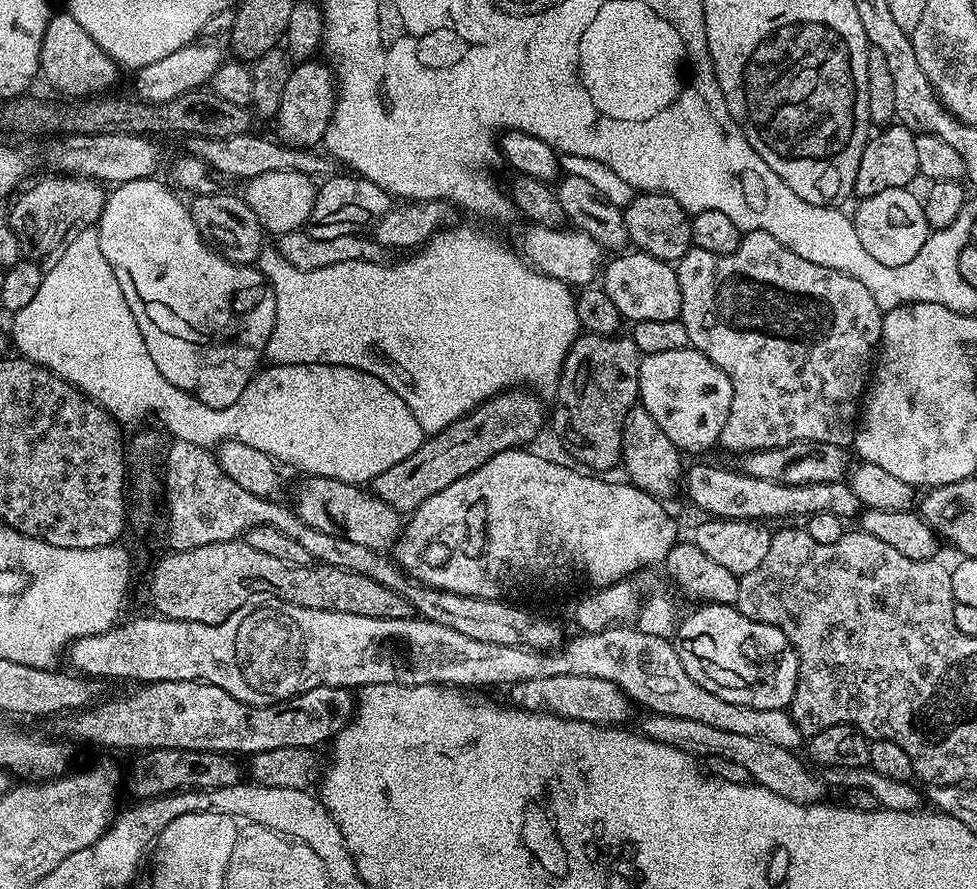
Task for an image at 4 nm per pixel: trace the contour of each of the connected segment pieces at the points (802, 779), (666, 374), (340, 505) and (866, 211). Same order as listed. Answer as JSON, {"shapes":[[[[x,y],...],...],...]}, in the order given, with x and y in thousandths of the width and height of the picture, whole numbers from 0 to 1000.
{"shapes":[[[[670,803],[660,804],[660,810],[653,816],[654,822],[658,827],[664,828],[669,835],[678,835],[682,839],[690,839],[699,846],[705,846],[707,850],[713,853],[743,853],[746,857],[751,857],[758,862],[764,862],[764,866],[770,872],[771,879],[778,882],[784,889],[792,889],[792,893],[800,893],[800,898],[809,898],[809,902],[818,904],[838,904],[844,899],[845,883],[835,868],[826,858],[815,852],[816,847],[809,841],[792,839],[788,835],[783,835],[780,830],[763,830],[759,826],[747,826],[747,821],[735,821],[731,817],[723,817],[723,812],[710,812],[706,808],[690,808],[689,805],[673,805]]],[[[713,391],[681,394],[678,398],[656,399],[653,416],[654,453],[678,479],[678,488],[697,510],[719,508],[736,496],[739,479],[747,470],[751,439],[747,425]]],[[[312,534],[311,541],[299,553],[297,570],[313,592],[321,596],[330,596],[330,601],[342,601],[354,605],[358,610],[366,610],[366,614],[375,614],[386,619],[397,619],[409,606],[411,597],[411,580],[404,571],[381,557],[380,552],[363,544],[346,542],[342,538]]],[[[929,211],[905,214],[900,218],[883,222],[878,227],[880,229],[876,238],[873,237],[875,262],[881,269],[882,277],[889,282],[893,290],[898,291],[905,299],[923,299],[927,295],[931,295],[931,291],[943,281],[950,267],[952,258],[948,250],[945,226],[940,220],[938,223],[932,216],[933,214]]]]}

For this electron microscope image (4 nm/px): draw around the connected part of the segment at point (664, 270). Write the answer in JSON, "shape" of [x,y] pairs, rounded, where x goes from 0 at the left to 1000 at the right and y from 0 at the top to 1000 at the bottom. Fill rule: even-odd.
{"shape":[[[643,281],[625,290],[627,292],[623,297],[621,294],[616,301],[616,323],[620,331],[624,331],[640,361],[682,362],[696,359],[698,322],[694,322],[694,308],[685,294],[675,292],[654,281]]]}

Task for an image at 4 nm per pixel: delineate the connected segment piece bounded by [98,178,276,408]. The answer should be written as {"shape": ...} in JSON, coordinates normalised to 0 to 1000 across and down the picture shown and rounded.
{"shape":[[[153,200],[120,207],[110,217],[106,235],[100,249],[104,286],[108,286],[108,295],[113,295],[116,316],[123,324],[123,332],[129,340],[131,351],[137,353],[137,362],[141,362],[141,371],[145,371],[149,394],[154,394],[154,403],[158,403],[158,412],[162,412],[166,425],[170,425],[170,430],[178,430],[178,434],[182,434],[182,439],[190,439],[199,448],[211,452],[211,457],[230,459],[244,452],[244,443],[248,443],[248,439],[252,439],[252,434],[262,422],[271,404],[270,390],[276,385],[276,376],[280,371],[280,358],[282,357],[280,326],[275,322],[274,314],[269,310],[265,300],[241,297],[237,292],[232,292],[230,288],[226,288],[212,270],[207,268],[193,231],[187,229],[179,220],[181,217],[171,206],[169,206],[170,208],[163,207],[162,204],[163,201]]]}

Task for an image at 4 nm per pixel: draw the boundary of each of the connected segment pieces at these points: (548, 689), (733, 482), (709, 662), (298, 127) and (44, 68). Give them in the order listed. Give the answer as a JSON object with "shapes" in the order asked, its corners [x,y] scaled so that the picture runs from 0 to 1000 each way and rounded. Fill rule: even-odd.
{"shapes":[[[[567,758],[567,763],[542,763],[519,775],[520,783],[529,796],[540,801],[561,801],[580,810],[595,810],[605,814],[635,817],[647,805],[649,792],[642,780],[620,763],[604,763],[600,758]]],[[[714,522],[708,525],[705,531],[703,528],[700,538],[700,548],[704,553],[705,560],[724,579],[736,584],[749,585],[789,585],[788,583],[802,583],[805,580],[820,580],[825,583],[833,577],[852,577],[865,585],[875,584],[883,573],[883,568],[878,562],[878,558],[867,544],[867,541],[858,543],[827,543],[821,547],[812,544],[802,544],[796,542],[787,542],[784,539],[772,538],[770,534],[764,534],[754,528],[745,529],[743,526],[733,526],[725,522]]],[[[752,684],[749,693],[741,693],[741,720],[700,720],[700,724],[691,726],[702,758],[727,781],[735,781],[743,790],[755,790],[755,794],[772,794],[772,799],[806,798],[810,793],[819,746],[809,718],[800,709],[769,697]]],[[[318,67],[308,69],[300,75],[280,132],[280,151],[285,160],[297,163],[298,166],[319,166],[331,159],[344,119],[343,82],[335,71],[332,72]]],[[[58,12],[49,21],[47,38],[43,38],[40,84],[42,87],[46,85],[59,102],[67,103],[70,107],[67,109],[90,110],[95,106],[110,105],[106,102],[119,94],[119,81],[121,82],[119,69],[112,65],[108,56],[104,56],[104,52],[100,52],[100,47],[96,47],[96,43],[92,43],[92,38],[88,38],[88,34],[84,34],[84,29],[80,29],[80,25],[76,25],[76,20],[70,12]]]]}

